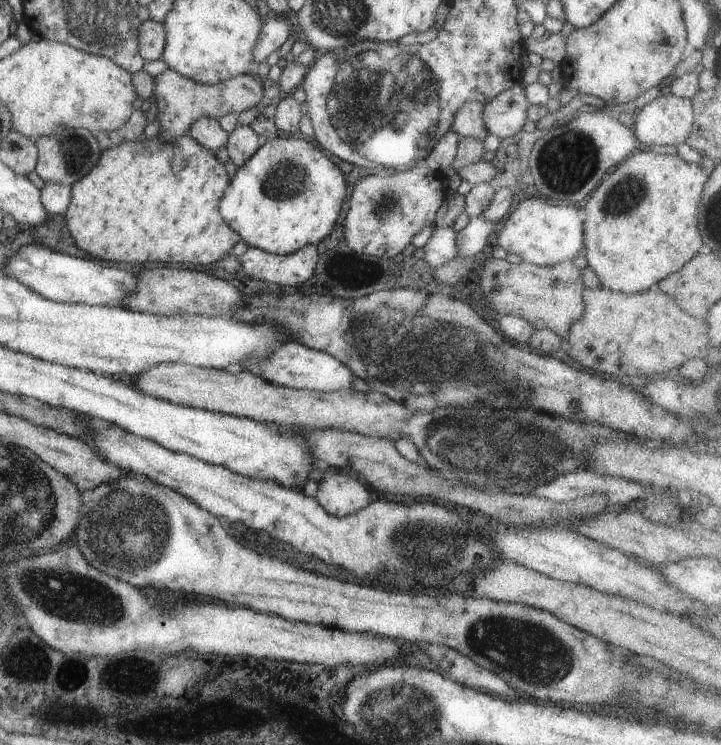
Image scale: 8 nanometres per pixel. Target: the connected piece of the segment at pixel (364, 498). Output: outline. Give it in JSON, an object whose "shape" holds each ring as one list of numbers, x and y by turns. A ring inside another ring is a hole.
{"shape":[[337,472,331,478,328,478,328,480,320,481,318,483,319,487,315,498,328,514,337,517,345,517,371,503,370,492,372,489,365,482,352,474]]}

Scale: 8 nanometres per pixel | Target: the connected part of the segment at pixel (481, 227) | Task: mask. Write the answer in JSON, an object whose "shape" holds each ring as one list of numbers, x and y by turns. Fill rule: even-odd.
{"shape":[[482,216,470,218,465,228,457,232,457,257,476,256,489,243,488,238,497,229,498,223,491,223]]}

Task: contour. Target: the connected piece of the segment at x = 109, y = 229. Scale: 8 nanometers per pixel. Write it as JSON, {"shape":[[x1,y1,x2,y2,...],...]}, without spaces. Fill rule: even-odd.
{"shape":[[182,135,175,138,175,141,160,140,156,136,154,140,126,141,121,145,107,148,101,151,100,158,96,166,86,176,77,180,71,185,71,197,65,213,66,226,70,234,74,236,78,248,88,252,92,258,98,260,110,260,110,262,128,262,128,264,142,264,142,262,166,262,166,264,194,264,194,266,208,266,214,264,230,254,231,248,241,239,237,232,234,232,224,217,220,214,218,205,224,194,224,189,228,186,230,178,224,163,221,163,217,156,201,145,194,137]]}

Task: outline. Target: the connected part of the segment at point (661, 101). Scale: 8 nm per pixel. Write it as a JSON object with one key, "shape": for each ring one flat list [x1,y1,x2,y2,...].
{"shape":[[668,92,636,111,632,129,648,146,679,147,690,134,694,119,691,99]]}

